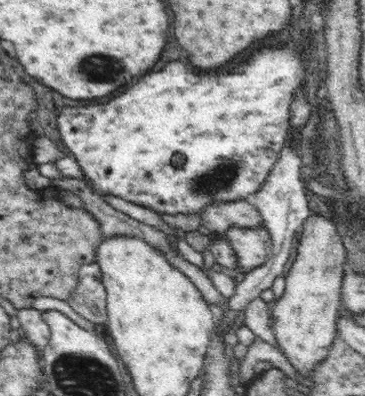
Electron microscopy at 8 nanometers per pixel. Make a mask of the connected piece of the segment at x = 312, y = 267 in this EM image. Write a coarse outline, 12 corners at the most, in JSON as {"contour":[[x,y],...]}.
{"contour":[[311,212],[275,343],[304,375],[338,333],[348,249],[336,220]]}

